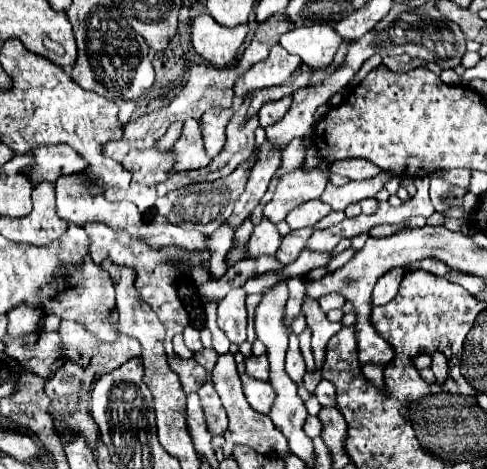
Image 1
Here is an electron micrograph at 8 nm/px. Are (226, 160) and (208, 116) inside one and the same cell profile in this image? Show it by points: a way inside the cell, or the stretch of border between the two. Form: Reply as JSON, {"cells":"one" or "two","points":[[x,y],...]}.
{"cells":"two","points":[[212,160],[223,150],[224,144],[226,143],[226,128],[229,124],[229,121],[233,118],[235,107]]}

